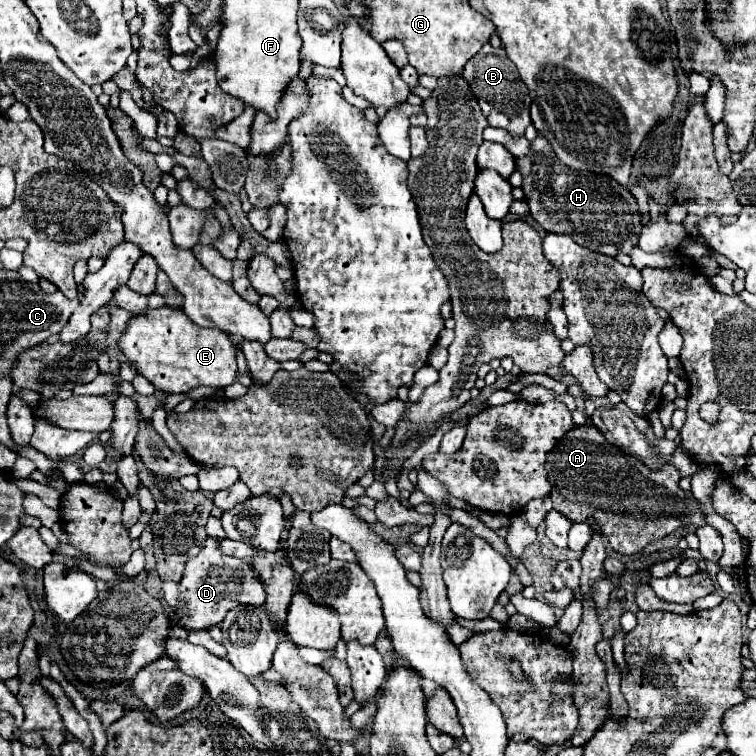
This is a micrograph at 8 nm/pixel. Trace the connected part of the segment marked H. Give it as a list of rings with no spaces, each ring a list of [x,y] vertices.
[[[538,136],[530,142],[530,152],[516,158],[516,170],[522,174],[522,190],[532,218],[552,234],[568,234],[580,246],[594,252],[616,256],[620,252],[630,254],[638,246],[638,234],[642,230],[636,198],[614,178],[606,174],[592,174],[582,170],[570,170],[554,158],[552,146],[546,138]]]

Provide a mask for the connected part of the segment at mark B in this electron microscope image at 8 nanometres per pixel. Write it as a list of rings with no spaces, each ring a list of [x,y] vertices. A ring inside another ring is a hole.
[[[484,44],[482,50],[468,60],[464,66],[464,80],[470,84],[474,96],[478,98],[478,104],[488,118],[490,126],[506,128],[514,136],[524,134],[524,128],[532,122],[530,120],[530,94],[526,90],[526,84],[520,80],[516,66],[506,56],[504,48],[492,48],[490,44]]]

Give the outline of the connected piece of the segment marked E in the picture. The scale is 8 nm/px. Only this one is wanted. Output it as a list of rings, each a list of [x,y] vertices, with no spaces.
[[[162,306],[132,316],[118,340],[118,348],[138,374],[166,394],[182,394],[198,386],[224,388],[236,382],[236,348],[228,334],[216,328],[194,326],[180,308]]]

